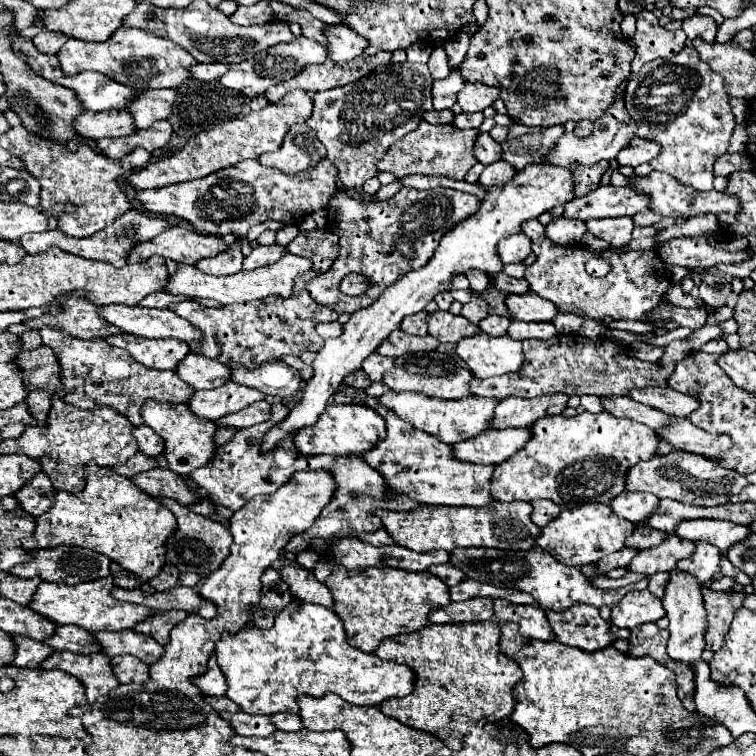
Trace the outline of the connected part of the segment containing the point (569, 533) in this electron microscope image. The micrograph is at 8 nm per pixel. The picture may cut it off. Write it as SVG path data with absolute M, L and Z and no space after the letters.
M586 503L574 509L564 509L556 519L542 527L542 533L534 541L544 551L548 551L556 561L564 565L582 567L586 563L596 563L604 555L620 551L624 547L624 537L628 537L628 533L632 533L634 527L636 525L620 517L614 517L608 505Z

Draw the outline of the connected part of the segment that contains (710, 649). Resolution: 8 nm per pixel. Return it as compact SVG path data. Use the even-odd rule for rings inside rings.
M708 587L702 589L702 596L706 601L706 611L708 617L708 633L705 635L705 649L702 653L704 661L710 661L712 655L724 647L724 637L730 631L730 623L736 611L736 597L728 595L718 595L714 591L710 591ZM724 597L724 601L720 601ZM728 599L728 601L726 601Z

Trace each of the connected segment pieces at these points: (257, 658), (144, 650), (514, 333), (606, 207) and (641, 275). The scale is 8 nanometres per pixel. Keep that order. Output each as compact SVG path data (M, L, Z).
M292 601L292 603L278 615L274 627L270 627L270 629L260 629L260 627L256 627L256 625L252 625L252 623L246 625L240 633L228 635L228 637L220 639L220 641L216 643L214 655L216 655L216 659L218 659L218 665L220 665L222 673L224 673L224 677L226 677L226 683L228 683L226 697L228 697L230 701L234 701L236 705L240 705L240 709L242 709L244 713L250 713L250 715L272 715L272 713L280 713L280 711L298 713L296 697L302 695L302 693L304 693L304 695L310 695L310 697L324 697L324 695L328 695L328 693L336 693L338 697L342 697L344 701L348 701L348 703L352 703L352 705L380 705L380 703L386 701L386 699L408 695L408 693L412 691L412 687L414 687L414 673L412 673L412 669L410 669L408 665L400 665L400 663L394 663L394 661L382 661L382 659L378 659L378 657L372 655L372 653L364 653L364 651L360 651L360 649L350 647L350 645L346 643L346 633L344 633L344 627L342 627L340 617L338 617L332 609L326 609L326 607L320 607L320 605L312 605L312 603L296 603L296 601Z
M98 631L93 632L92 637L96 637L100 653L104 653L106 657L134 655L148 665L156 663L162 657L162 645L156 645L152 637L144 637L136 631Z
M512 321L508 327L508 335L512 339L548 339L556 335L556 327L546 321L546 323L526 323L526 321Z
M600 185L584 197L574 197L564 205L564 217L568 219L604 219L604 217L622 217L634 215L648 209L648 195L636 193L630 187L612 187Z
M536 219L536 221L524 221L524 225L520 227L522 233L526 237L532 239L532 251L536 253L536 263L526 267L526 275L524 279L528 281L530 285L530 291L544 297L544 299L550 299L556 309L560 313L574 313L574 315L580 315L584 319L604 319L606 315L612 317L612 319L634 319L634 321L640 321L646 313L650 313L654 307L658 307L662 301L664 301L664 293L670 285L670 279L668 279L668 271L666 271L666 265L662 263L662 259L658 257L656 251L624 251L624 253L612 253L612 251L602 251L602 257L606 261L610 261L612 265L612 271L604 277L592 277L586 273L584 269L584 263L594 257L596 253L584 249L582 245L552 245L552 241L548 241L548 237L544 235L544 225Z

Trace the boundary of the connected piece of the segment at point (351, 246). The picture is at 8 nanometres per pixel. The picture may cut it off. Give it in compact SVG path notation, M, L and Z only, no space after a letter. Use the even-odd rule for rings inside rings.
M404 187L386 201L352 199L348 193L338 189L328 203L328 229L340 237L340 253L330 271L306 283L306 291L316 303L330 307L338 315L364 309L376 301L388 285L408 273L408 269L420 269L426 265L442 235L464 217L476 213L476 207L480 207L480 201L474 195L444 187L430 191ZM352 271L364 273L372 281L372 289L368 289L362 297L348 297L338 291L342 277Z

